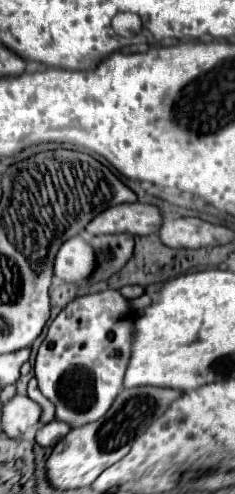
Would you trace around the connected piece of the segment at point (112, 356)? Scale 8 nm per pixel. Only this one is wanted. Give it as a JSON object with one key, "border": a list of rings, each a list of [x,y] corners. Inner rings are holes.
{"border":[[[120,290],[78,296],[62,308],[50,324],[34,364],[42,394],[56,404],[56,420],[78,428],[108,412],[122,390],[134,338],[134,316],[136,312]]]}

